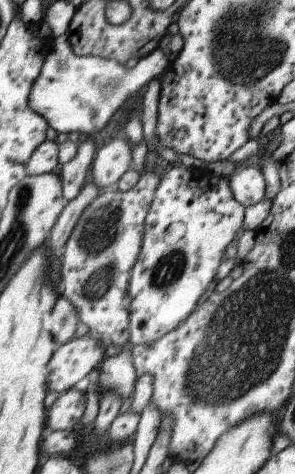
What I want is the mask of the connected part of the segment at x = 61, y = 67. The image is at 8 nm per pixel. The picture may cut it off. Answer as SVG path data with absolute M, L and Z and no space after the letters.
M65 35L51 41L51 50L46 55L41 74L32 86L29 103L61 138L71 132L78 132L87 138L101 139L104 127L116 110L132 94L165 71L170 63L168 57L157 48L140 58L132 69L126 69L110 56L75 55Z

